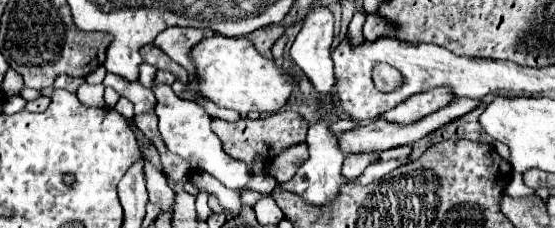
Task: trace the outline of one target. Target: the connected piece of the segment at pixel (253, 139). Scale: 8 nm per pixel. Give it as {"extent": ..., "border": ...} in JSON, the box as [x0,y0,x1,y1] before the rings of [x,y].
{"extent":[211,111,307,163],"border":[[[277,111],[277,113],[269,113],[269,115],[255,119],[255,121],[249,117],[239,119],[235,123],[213,119],[211,127],[213,127],[215,135],[221,137],[221,141],[225,143],[225,151],[229,151],[229,155],[233,155],[235,159],[243,159],[243,161],[251,163],[257,153],[265,155],[267,159],[273,159],[281,149],[305,141],[307,121],[295,111]]]}

